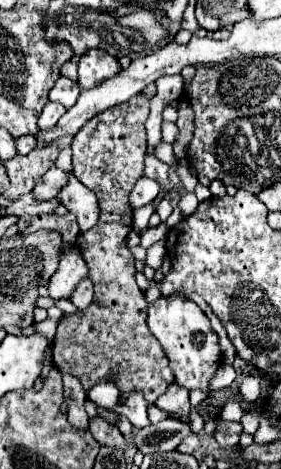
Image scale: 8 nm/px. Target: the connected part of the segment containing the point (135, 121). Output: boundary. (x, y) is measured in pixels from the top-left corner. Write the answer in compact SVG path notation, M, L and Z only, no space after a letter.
M136 95L134 99L106 109L98 119L92 119L72 141L72 173L78 181L82 181L88 189L92 189L98 197L100 205L100 219L98 223L80 235L80 249L82 257L88 267L88 277L94 283L94 301L84 313L84 319L60 319L58 331L52 341L52 361L54 367L64 375L70 373L80 379L84 389L90 389L98 381L104 381L108 371L112 371L118 377L118 389L124 397L128 397L132 391L140 391L148 405L152 405L162 393L166 393L168 385L174 381L174 373L170 373L170 367L166 363L166 355L162 355L162 347L158 347L158 341L154 335L150 335L150 329L146 325L146 311L148 303L144 301L144 293L136 285L134 273L134 257L126 247L126 235L132 231L132 207L128 203L128 195L134 187L134 183L142 177L144 171L144 155L146 155L146 129L144 123L148 119L148 97Z

